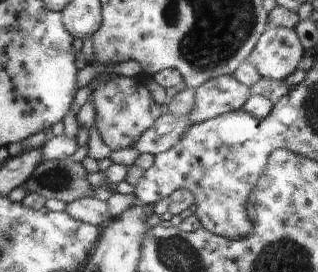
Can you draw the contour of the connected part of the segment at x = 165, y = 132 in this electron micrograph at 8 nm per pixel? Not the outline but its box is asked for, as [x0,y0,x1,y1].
[132,114,192,156]

